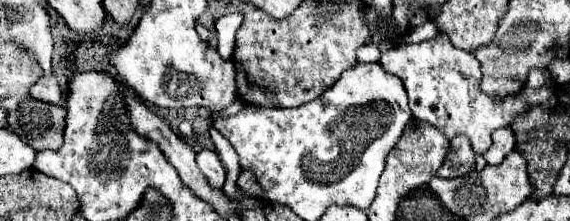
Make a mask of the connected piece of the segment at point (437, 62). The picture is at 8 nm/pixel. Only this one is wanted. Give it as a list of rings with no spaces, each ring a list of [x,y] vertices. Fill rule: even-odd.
[[[444,32],[418,44],[394,46],[382,54],[380,64],[386,72],[398,76],[404,82],[414,118],[432,124],[446,138],[454,138],[456,134],[468,136],[476,154],[484,154],[490,148],[492,132],[496,128],[508,126],[514,120],[514,116],[526,112],[528,106],[546,102],[554,88],[554,82],[548,82],[538,90],[524,86],[518,94],[508,96],[504,102],[494,102],[478,88],[480,84],[478,60],[472,54],[456,48]]]

